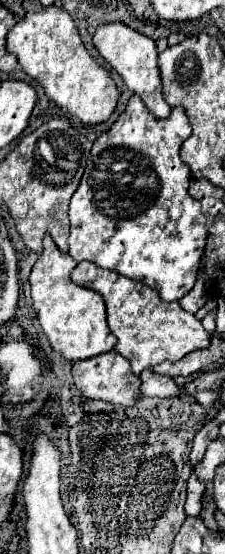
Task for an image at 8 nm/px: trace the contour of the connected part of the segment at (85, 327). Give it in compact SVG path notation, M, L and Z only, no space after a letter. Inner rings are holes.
M46 234L44 252L38 256L30 274L32 302L34 302L38 322L52 350L62 354L70 362L88 360L98 354L110 352L114 350L114 344L116 344L116 338L106 324L106 310L104 310L102 296L94 290L80 288L70 280L70 272L74 266L76 266L76 260L68 254L60 254L50 234Z

